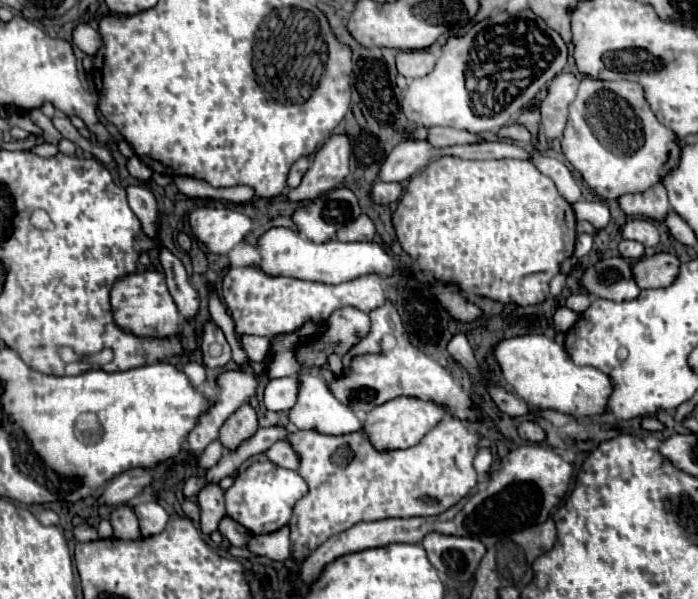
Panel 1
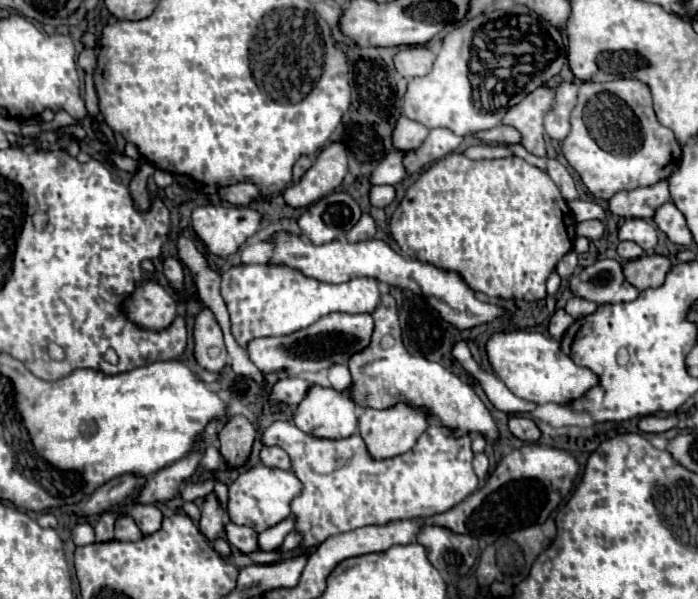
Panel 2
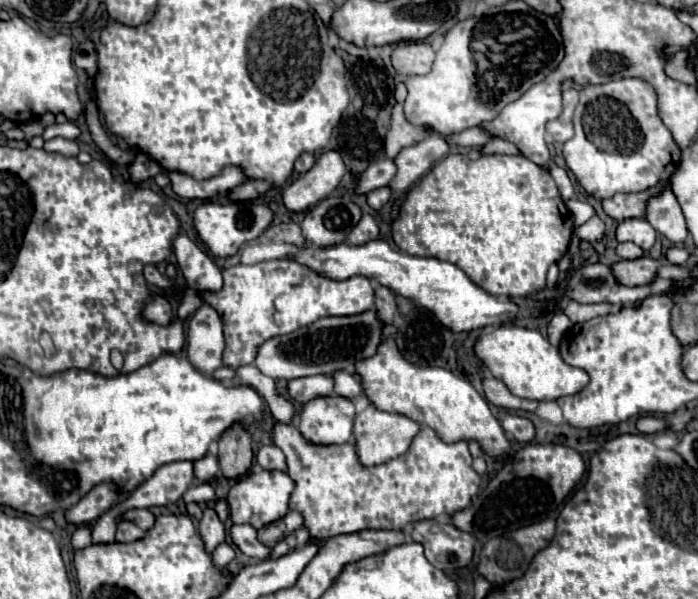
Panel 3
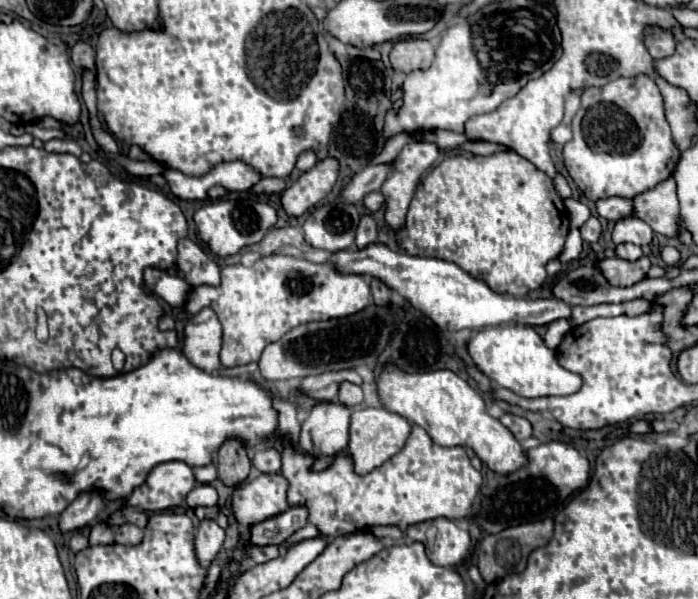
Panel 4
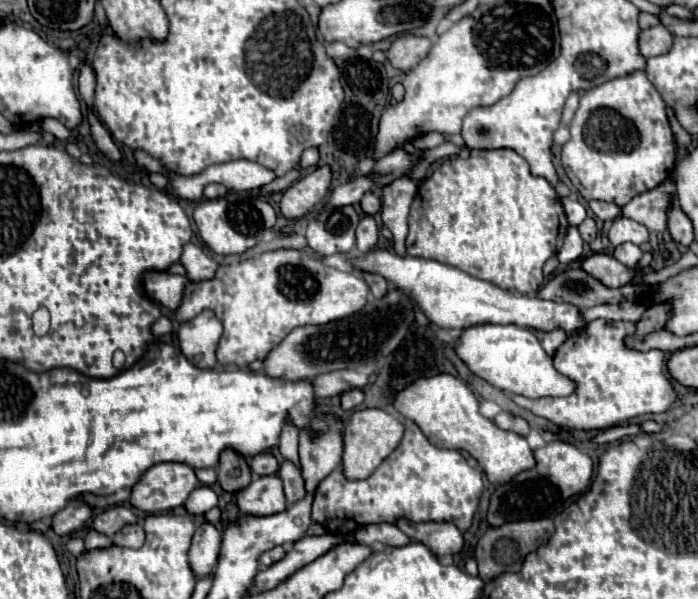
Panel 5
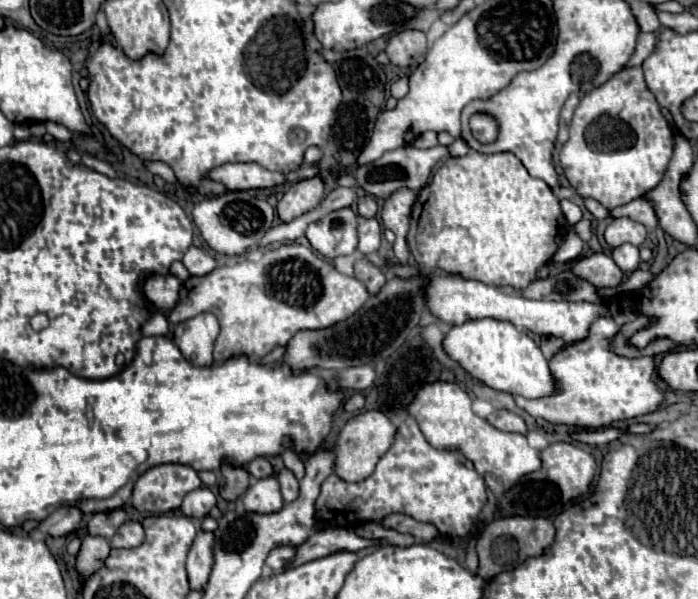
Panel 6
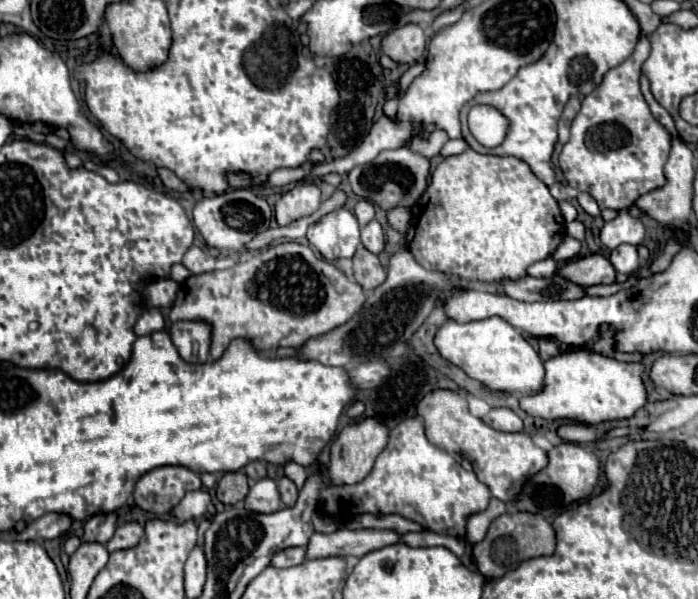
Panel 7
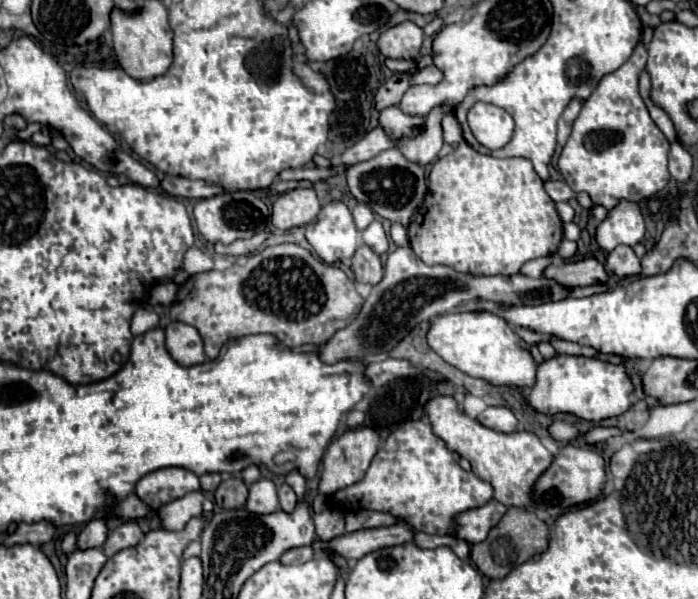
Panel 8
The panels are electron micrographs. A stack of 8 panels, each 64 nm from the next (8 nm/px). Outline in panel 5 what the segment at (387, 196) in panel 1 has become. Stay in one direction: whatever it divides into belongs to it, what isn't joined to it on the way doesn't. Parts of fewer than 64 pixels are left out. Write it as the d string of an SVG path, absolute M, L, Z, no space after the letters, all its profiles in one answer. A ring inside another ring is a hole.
M366 192L366 194L362 196L362 200L360 200L360 208L362 208L364 214L374 216L374 214L380 210L380 200L378 200L378 196L372 194L372 192Z

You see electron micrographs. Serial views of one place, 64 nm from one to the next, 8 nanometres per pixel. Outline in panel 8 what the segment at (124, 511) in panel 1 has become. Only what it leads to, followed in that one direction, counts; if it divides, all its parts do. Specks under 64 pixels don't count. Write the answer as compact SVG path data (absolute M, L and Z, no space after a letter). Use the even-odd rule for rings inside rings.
M124 522L114 532L110 532L110 536L104 542L102 550L110 558L110 556L114 556L120 550L126 550L126 548L136 546L142 538L144 538L144 532L140 530L140 526L136 522Z

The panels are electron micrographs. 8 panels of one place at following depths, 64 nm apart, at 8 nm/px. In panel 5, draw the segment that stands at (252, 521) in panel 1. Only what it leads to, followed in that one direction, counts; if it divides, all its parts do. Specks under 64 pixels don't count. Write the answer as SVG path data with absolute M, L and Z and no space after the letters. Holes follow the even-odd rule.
M276 474L262 476L262 478L250 482L244 490L240 490L236 494L236 500L238 500L240 512L252 514L252 516L278 514L286 508L282 480Z

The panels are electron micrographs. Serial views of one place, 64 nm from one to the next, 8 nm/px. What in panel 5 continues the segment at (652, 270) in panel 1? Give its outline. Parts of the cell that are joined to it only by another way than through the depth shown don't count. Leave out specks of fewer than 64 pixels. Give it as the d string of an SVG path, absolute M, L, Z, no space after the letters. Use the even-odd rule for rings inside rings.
M644 252L640 264L634 270L630 270L624 264L620 264L614 256L592 254L590 258L582 260L582 270L608 288L620 288L620 286L626 286L628 282L632 282L632 278L638 274L638 270L646 268L650 262L652 262L650 252Z

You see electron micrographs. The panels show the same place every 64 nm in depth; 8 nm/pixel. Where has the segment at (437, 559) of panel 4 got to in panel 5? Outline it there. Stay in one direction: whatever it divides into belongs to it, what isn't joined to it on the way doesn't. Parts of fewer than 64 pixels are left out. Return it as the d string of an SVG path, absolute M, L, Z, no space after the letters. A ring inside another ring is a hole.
M398 518L394 524L412 540L426 544L436 556L458 554L462 550L464 540L462 540L460 530L454 524L446 524L446 522L414 524L414 522L404 520L404 518Z

